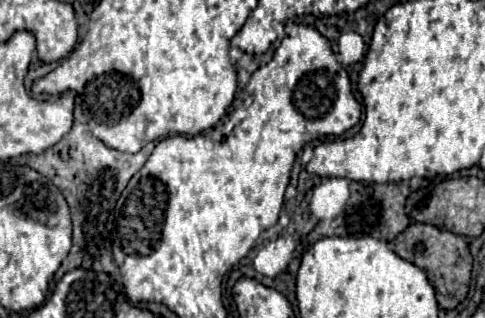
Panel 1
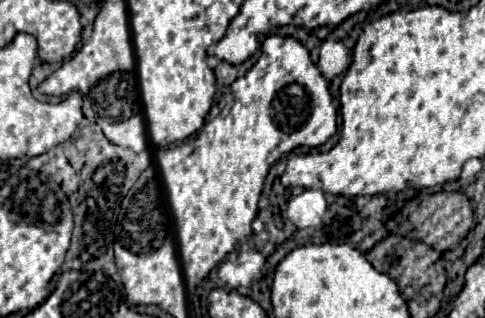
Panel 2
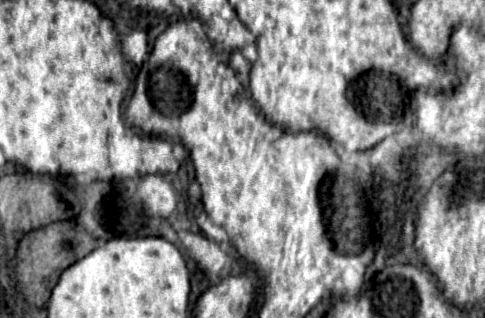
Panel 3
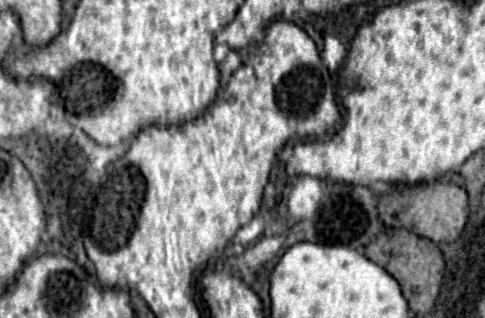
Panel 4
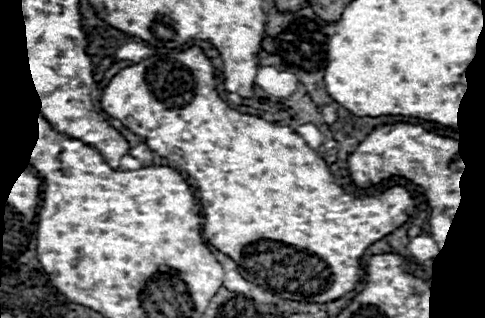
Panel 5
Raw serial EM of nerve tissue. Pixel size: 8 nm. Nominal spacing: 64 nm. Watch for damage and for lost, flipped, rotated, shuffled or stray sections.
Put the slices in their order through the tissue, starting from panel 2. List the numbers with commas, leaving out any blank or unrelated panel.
2, 1, 3, 4, 5

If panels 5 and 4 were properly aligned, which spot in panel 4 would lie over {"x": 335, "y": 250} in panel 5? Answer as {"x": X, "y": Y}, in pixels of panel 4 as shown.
{"x": 134, "y": 254}

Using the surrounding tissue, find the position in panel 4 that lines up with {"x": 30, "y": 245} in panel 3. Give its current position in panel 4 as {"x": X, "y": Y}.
{"x": 431, "y": 257}

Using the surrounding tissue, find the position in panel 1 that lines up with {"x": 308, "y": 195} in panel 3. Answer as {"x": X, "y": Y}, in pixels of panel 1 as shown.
{"x": 176, "y": 195}

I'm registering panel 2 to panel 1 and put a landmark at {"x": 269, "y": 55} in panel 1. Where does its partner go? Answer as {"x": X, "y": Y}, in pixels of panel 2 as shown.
{"x": 247, "y": 62}

